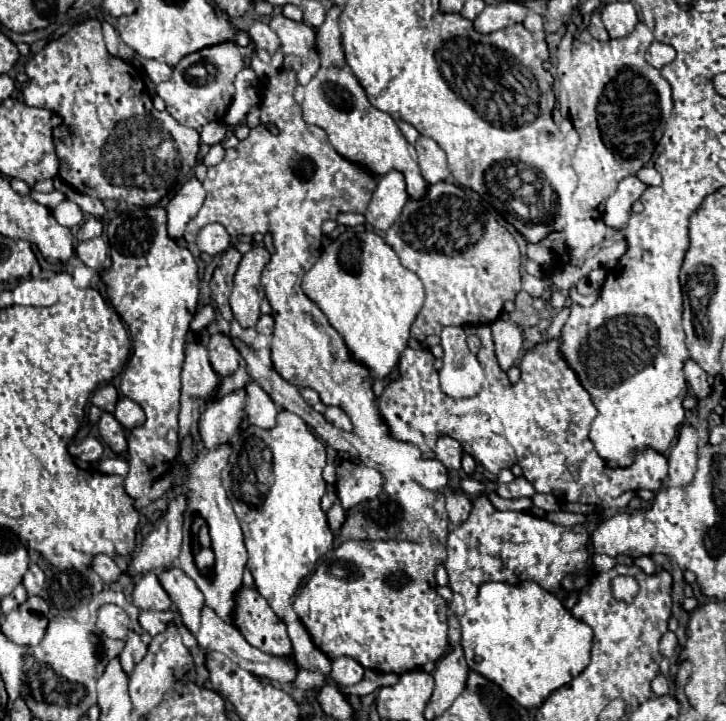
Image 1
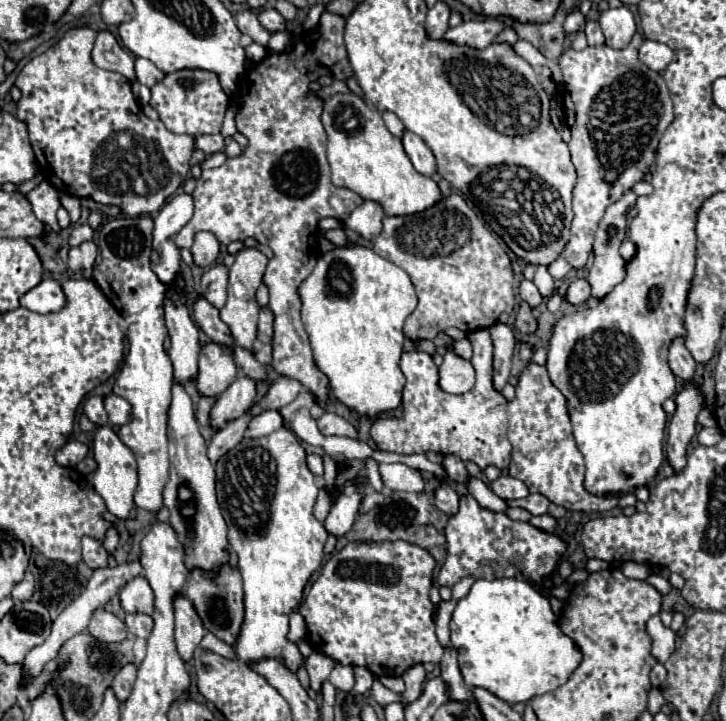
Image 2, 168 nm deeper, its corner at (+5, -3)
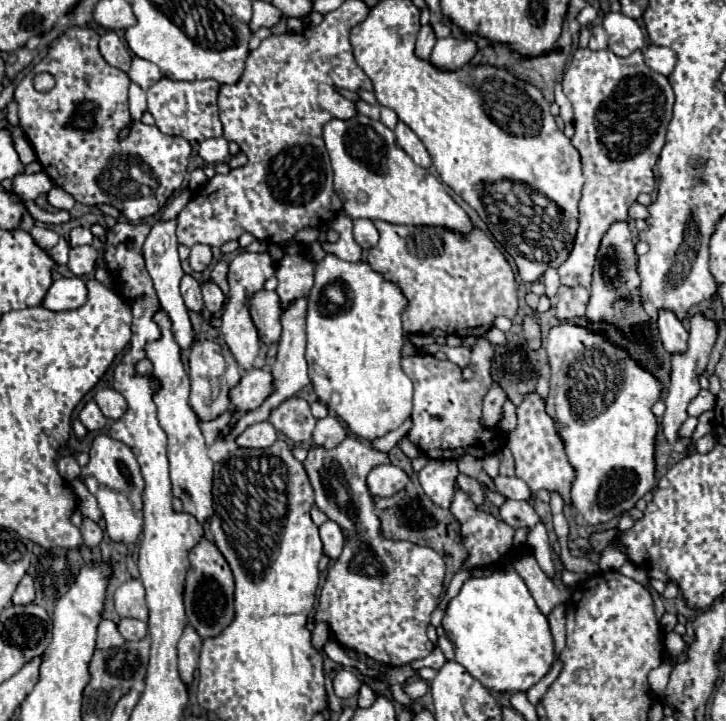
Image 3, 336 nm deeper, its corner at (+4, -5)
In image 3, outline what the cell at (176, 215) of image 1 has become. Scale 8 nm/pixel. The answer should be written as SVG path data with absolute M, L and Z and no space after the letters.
M175 220L171 222L157 222L145 244L143 244L143 256L145 256L145 264L147 264L147 272L153 280L153 286L155 286L155 292L157 292L157 298L159 298L159 304L165 308L167 316L171 316L171 322L173 322L173 334L175 334L175 340L181 348L189 348L193 344L193 326L191 326L191 320L189 320L189 314L187 314L187 308L183 304L183 298L179 296L179 280L183 278L183 268L181 268L181 262L179 262L179 254L177 254L177 236L175 236Z

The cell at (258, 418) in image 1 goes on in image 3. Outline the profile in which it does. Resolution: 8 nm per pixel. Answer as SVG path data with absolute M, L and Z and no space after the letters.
M259 422L249 426L245 432L241 432L235 442L241 448L269 448L277 440L277 430L271 428L267 422Z

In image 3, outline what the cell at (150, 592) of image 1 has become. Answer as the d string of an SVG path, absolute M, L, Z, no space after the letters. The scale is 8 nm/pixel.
M129 580L121 584L115 592L115 610L121 618L137 618L147 620L147 604L145 604L145 588L139 580Z

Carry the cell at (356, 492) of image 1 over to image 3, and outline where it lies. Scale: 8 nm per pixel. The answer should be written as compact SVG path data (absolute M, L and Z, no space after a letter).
M327 520L325 524L319 526L319 538L323 542L323 554L329 556L331 560L337 560L341 556L341 548L343 548L343 532L341 528Z

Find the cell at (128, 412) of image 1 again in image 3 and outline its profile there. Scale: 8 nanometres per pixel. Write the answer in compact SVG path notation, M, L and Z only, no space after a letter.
M103 388L95 394L95 402L101 408L101 412L107 418L117 420L119 416L123 416L123 412L127 410L127 402L123 400L123 396L119 392L115 392L113 388Z

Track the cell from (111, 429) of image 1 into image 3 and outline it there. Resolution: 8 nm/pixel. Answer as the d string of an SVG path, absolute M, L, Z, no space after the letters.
M99 434L93 440L91 452L89 452L89 464L81 470L81 480L83 484L87 484L89 492L99 502L99 510L103 514L105 530L109 538L115 542L133 544L139 538L141 526L143 526L143 488L145 488L143 476L133 452L125 444L111 440L111 436Z

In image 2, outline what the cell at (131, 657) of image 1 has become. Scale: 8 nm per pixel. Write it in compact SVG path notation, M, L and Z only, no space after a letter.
M126 664L118 670L116 678L114 678L114 692L116 692L116 698L120 702L124 702L128 696L130 696L130 690L134 686L134 678L136 678L136 666L134 664Z

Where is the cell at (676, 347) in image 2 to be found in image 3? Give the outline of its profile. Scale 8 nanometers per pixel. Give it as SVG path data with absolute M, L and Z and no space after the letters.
M661 308L657 318L657 328L659 328L661 344L669 354L683 352L683 348L687 348L687 330L683 322L675 316L675 312Z

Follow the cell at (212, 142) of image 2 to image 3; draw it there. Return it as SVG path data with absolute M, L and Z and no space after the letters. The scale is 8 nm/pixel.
M211 138L201 142L199 156L205 160L205 164L221 164L229 160L229 144L225 138Z

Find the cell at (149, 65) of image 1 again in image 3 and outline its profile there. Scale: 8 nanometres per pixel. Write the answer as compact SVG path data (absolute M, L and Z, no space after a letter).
M133 58L133 62L131 62L131 68L129 68L129 78L135 82L135 84L139 84L143 90L147 90L147 88L151 88L151 84L155 84L163 74L161 74L161 70L153 64L153 62L149 62L149 60L143 60L143 58Z

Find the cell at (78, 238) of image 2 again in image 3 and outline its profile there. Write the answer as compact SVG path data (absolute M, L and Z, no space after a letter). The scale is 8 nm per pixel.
M73 228L71 230L71 234L69 234L69 244L71 246L83 246L83 244L91 244L91 240L93 240L93 234L91 234L91 230L87 230L87 228Z

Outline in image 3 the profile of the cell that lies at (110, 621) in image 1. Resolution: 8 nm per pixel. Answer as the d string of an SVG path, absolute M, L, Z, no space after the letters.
M101 620L99 624L99 632L97 632L97 648L101 650L109 650L123 645L125 638L119 634L117 624L111 620Z

